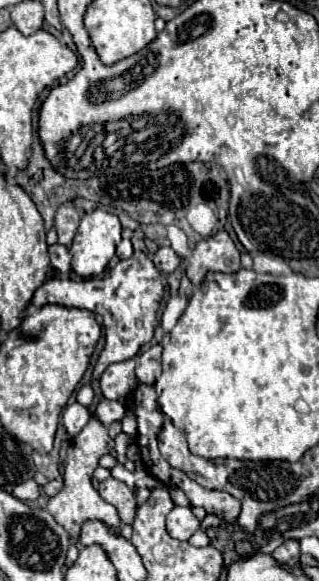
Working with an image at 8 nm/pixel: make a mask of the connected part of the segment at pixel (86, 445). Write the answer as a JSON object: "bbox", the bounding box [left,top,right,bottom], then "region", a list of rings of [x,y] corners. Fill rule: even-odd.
{"bbox":[47,418,121,546],"region":[[[91,418],[89,424],[71,440],[67,460],[65,460],[65,474],[63,474],[65,484],[63,484],[61,492],[55,494],[53,498],[49,498],[49,502],[47,502],[47,512],[57,520],[57,524],[61,524],[67,530],[69,542],[73,546],[79,544],[81,524],[85,524],[85,520],[101,520],[103,524],[109,524],[109,530],[113,534],[121,534],[121,530],[119,530],[121,520],[117,516],[117,510],[109,502],[105,502],[91,484],[93,470],[99,466],[99,458],[107,452],[109,452],[107,428],[97,418]]]}

